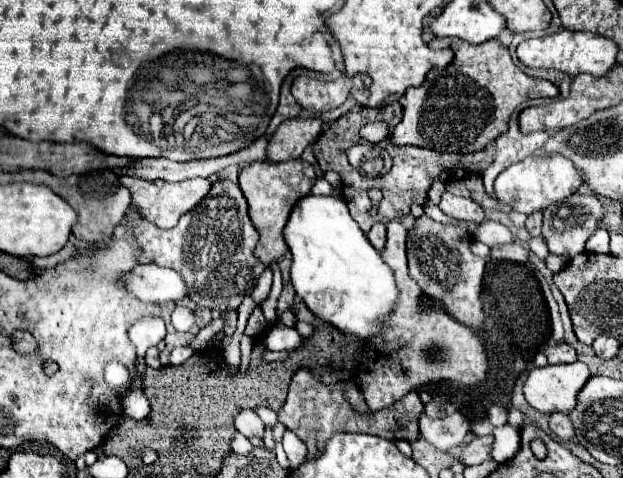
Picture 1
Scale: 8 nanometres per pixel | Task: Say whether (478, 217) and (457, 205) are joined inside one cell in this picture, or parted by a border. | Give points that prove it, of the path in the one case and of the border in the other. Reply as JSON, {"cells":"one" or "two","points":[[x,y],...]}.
{"cells":"one","points":[[466,216]]}

